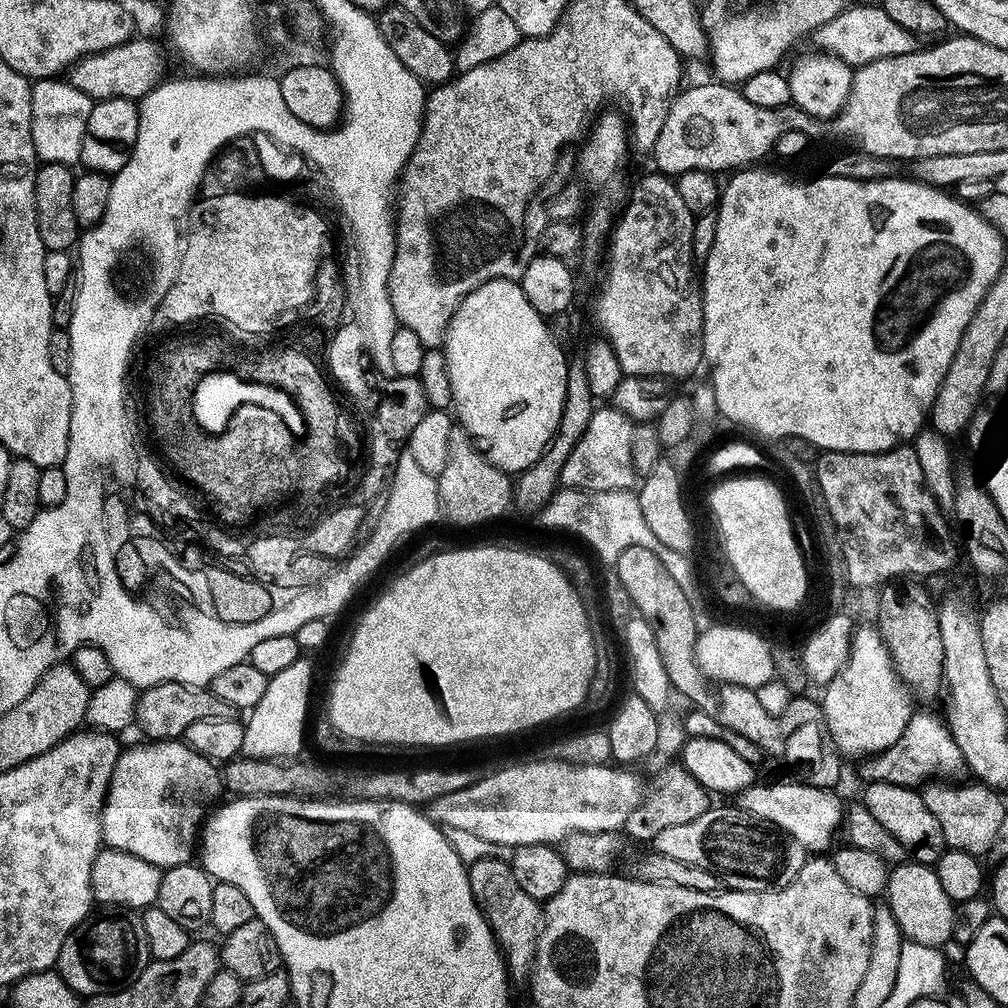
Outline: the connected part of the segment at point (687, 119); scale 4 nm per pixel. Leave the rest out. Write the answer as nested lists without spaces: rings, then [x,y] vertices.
[[[723,82],[693,83],[688,87],[692,88],[685,87],[672,97],[666,122],[662,122],[658,142],[650,153],[660,167],[657,169],[669,178],[690,170],[713,174],[743,170],[763,161],[760,159],[772,152],[778,137],[789,130],[802,130],[809,138],[815,137],[817,120],[792,104],[781,108],[754,106],[739,87]]]

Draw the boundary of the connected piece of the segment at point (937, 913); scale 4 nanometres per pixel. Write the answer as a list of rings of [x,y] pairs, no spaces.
[[[915,862],[895,865],[888,874],[886,903],[903,939],[939,950],[944,948],[944,943],[947,945],[951,941],[956,904],[938,883],[935,867]]]

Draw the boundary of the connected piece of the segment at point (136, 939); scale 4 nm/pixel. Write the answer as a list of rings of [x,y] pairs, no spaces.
[[[112,908],[98,912],[88,915],[68,934],[58,961],[60,977],[84,998],[128,987],[150,962],[146,930],[142,930],[140,916],[133,909]]]

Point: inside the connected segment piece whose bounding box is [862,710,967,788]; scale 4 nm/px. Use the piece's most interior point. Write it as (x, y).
(926, 749)

